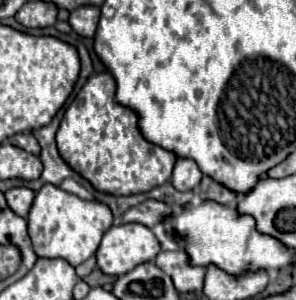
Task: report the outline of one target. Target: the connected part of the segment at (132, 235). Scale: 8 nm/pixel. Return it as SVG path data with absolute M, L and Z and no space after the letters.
M143 224L111 226L97 250L97 266L111 276L125 274L139 264L151 262L161 250L155 234Z

